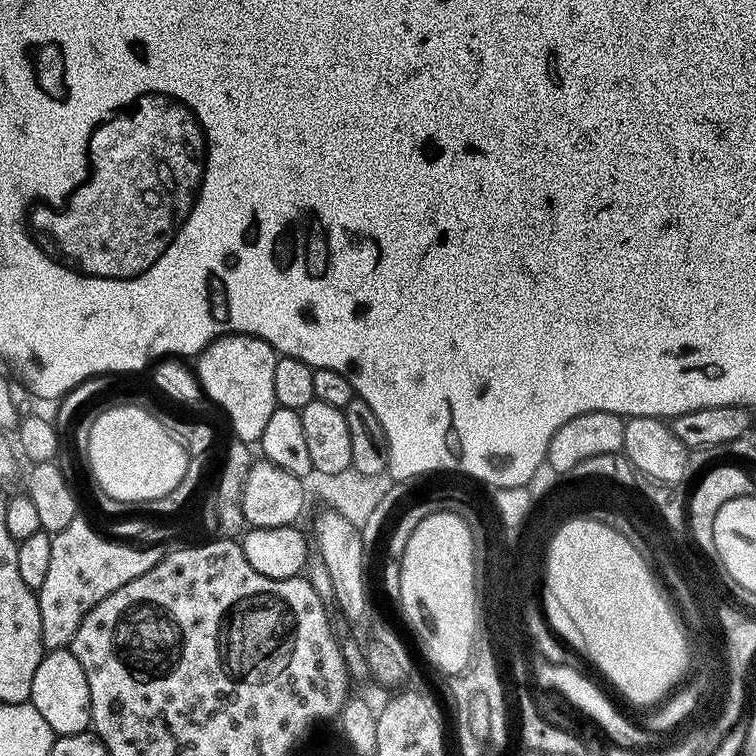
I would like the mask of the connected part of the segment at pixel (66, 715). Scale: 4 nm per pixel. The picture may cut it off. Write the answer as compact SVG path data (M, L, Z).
M53 648L45 651L38 670L34 670L31 704L46 718L50 730L56 736L69 736L89 731L92 723L90 710L90 686L78 658L68 648Z

